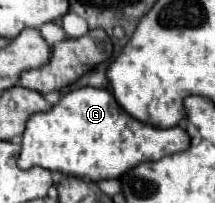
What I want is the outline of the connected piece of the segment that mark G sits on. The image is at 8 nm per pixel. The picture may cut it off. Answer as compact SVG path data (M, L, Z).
M88 86L70 90L48 112L36 112L26 120L18 166L22 170L40 166L62 172L66 176L98 182L104 178L118 178L138 162L180 152L188 144L190 138L182 126L156 128L138 122L116 104L108 90Z

